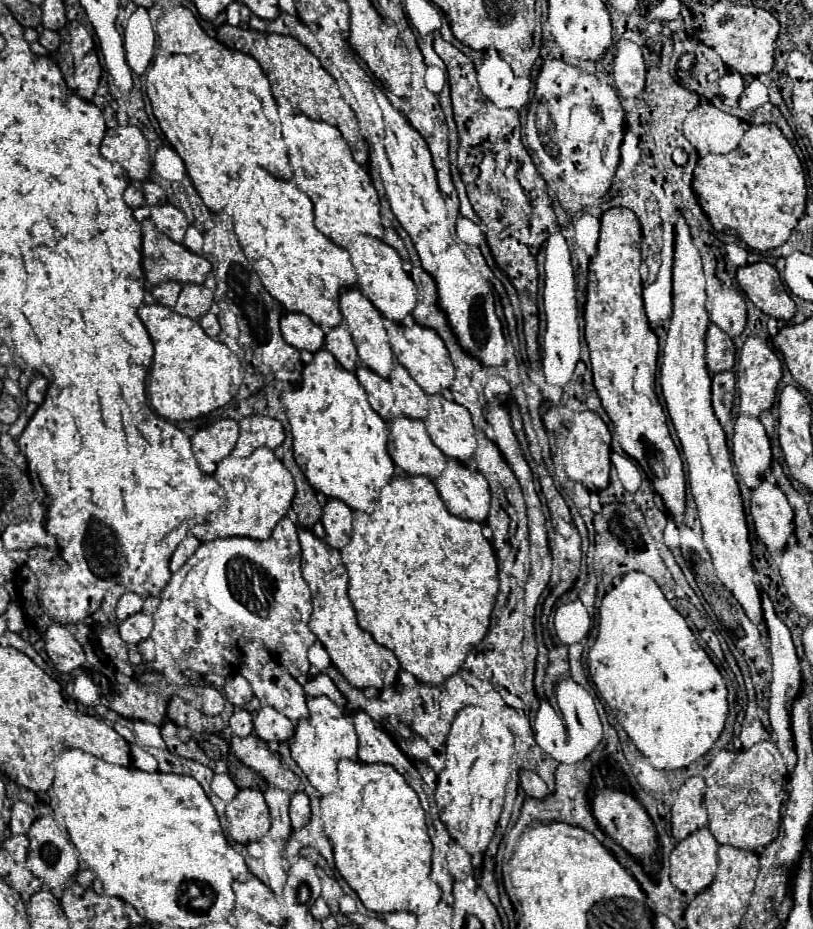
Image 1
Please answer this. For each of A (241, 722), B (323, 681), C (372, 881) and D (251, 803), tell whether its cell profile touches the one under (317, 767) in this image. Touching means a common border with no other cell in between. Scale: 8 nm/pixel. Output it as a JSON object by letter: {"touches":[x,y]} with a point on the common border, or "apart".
{"A":"apart","B":{"touches":[331,700]},"C":{"touches":[337,774]},"D":"apart"}

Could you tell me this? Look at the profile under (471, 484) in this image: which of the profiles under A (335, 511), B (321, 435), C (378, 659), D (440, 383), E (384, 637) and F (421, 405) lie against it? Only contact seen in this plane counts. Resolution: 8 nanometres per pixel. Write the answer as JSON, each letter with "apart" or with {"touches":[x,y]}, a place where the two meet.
{"A":"apart","B":"apart","C":"apart","D":"apart","E":{"touches":[453,513]},"F":"apart"}

